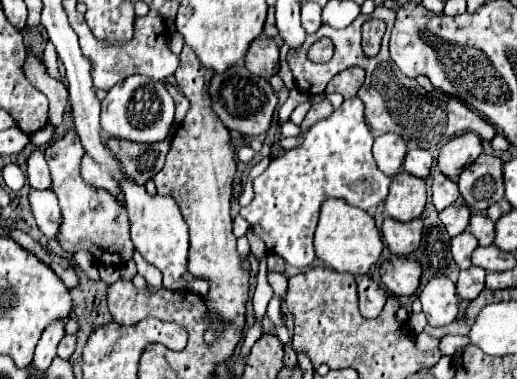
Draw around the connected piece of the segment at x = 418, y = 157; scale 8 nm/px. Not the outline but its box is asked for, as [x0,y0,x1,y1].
[403,149,433,179]

